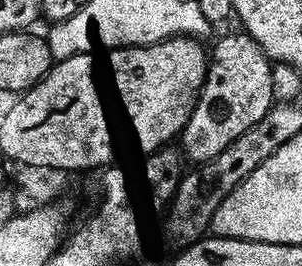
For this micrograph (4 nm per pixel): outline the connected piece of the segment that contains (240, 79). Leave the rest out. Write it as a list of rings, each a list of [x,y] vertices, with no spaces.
[[[245,33],[238,34],[223,35],[216,41],[215,48],[210,48],[207,79],[203,83],[202,89],[199,90],[199,99],[195,103],[193,113],[181,136],[182,154],[192,164],[198,165],[209,161],[213,157],[217,157],[217,153],[229,149],[229,145],[233,145],[233,141],[237,141],[237,137],[241,137],[241,133],[245,133],[245,129],[257,125],[257,121],[261,121],[261,117],[265,117],[265,113],[269,113],[269,109],[273,106],[275,94],[271,76],[272,60],[267,58],[267,54],[260,49],[257,41],[253,41],[253,37],[249,37]]]

